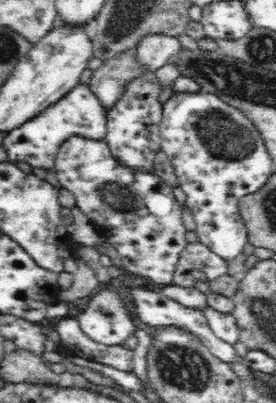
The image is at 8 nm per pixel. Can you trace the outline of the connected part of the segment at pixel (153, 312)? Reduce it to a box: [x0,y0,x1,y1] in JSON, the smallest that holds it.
[131,289,240,363]

